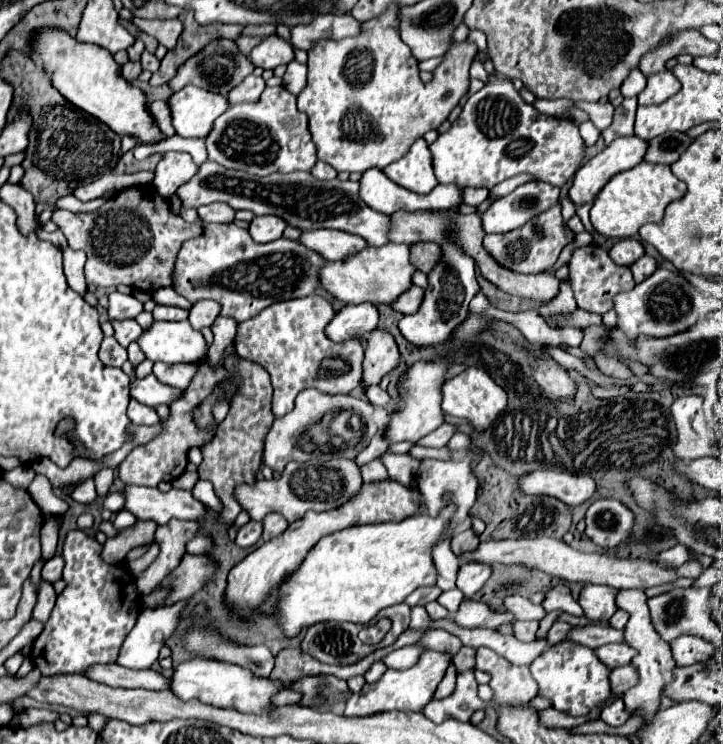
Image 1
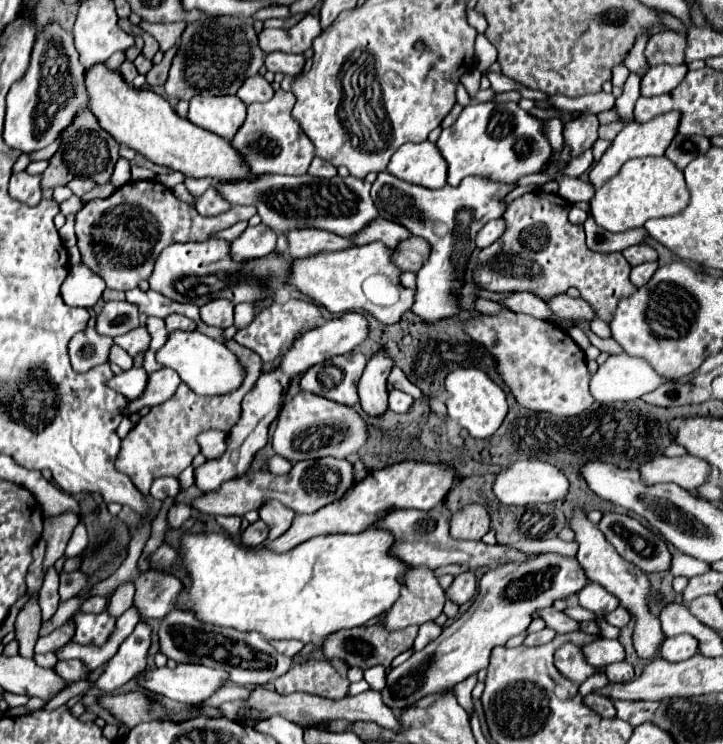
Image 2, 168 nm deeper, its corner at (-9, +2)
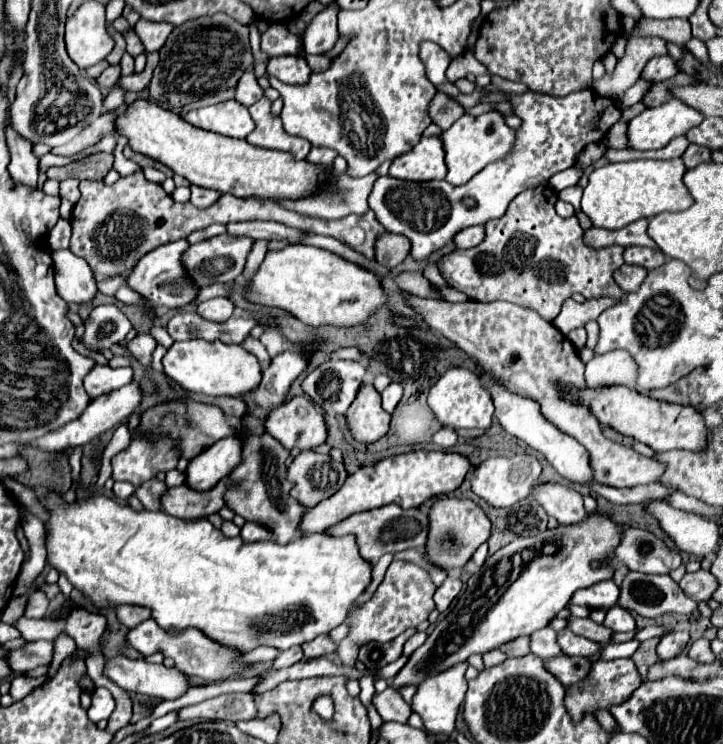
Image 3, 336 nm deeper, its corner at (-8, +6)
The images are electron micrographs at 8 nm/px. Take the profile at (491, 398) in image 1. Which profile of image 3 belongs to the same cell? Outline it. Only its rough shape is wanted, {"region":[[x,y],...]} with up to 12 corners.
{"region":[[451,367],[429,389],[441,425],[487,429],[495,411],[479,375]]}

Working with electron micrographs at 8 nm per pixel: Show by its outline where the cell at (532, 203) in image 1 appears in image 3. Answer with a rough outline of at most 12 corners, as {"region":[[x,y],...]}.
{"region":[[483,225],[455,235],[457,249],[471,249],[483,241]]}

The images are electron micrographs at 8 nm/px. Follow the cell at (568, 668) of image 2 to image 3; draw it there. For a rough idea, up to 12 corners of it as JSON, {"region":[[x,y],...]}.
{"region":[[551,627],[531,635],[531,653],[541,659],[561,655]]}

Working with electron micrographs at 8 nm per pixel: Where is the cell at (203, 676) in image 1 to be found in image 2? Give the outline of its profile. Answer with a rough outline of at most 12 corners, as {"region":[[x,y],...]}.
{"region":[[180,663],[146,671],[140,685],[198,705],[224,685],[220,669]]}

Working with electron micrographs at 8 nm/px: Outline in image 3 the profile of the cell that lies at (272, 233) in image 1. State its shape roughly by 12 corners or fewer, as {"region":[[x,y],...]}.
{"region":[[219,235],[183,253],[197,289],[235,281],[253,241]]}

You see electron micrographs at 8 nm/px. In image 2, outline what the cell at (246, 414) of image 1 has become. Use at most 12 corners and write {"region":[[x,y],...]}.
{"region":[[214,517],[216,523],[230,535],[240,531],[242,517]]}

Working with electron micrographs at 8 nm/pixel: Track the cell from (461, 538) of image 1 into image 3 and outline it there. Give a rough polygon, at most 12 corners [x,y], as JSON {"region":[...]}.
{"region":[[437,499],[427,511],[425,559],[463,569],[491,535],[471,499]]}

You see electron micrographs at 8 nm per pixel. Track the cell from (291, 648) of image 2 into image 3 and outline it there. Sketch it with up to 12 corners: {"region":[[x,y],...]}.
{"region":[[329,635],[303,643],[307,659],[333,655],[337,643]]}

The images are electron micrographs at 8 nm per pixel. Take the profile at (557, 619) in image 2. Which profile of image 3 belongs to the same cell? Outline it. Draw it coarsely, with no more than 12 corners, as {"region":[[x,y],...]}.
{"region":[[569,619],[569,629],[581,637],[609,645],[613,631],[591,619]]}

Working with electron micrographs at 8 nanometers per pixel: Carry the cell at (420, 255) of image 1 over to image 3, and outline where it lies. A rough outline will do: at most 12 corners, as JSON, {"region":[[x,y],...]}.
{"region":[[383,233],[375,241],[375,261],[397,267],[411,243],[403,235]]}

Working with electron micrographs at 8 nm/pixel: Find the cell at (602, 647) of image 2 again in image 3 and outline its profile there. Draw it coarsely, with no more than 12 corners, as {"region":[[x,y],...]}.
{"region":[[569,629],[557,633],[565,655],[589,657],[599,643],[575,635]]}

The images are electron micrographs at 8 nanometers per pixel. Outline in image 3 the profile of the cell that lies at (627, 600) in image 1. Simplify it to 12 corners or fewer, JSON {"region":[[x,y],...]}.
{"region":[[539,483],[531,497],[559,523],[587,517],[583,497],[559,483]]}

